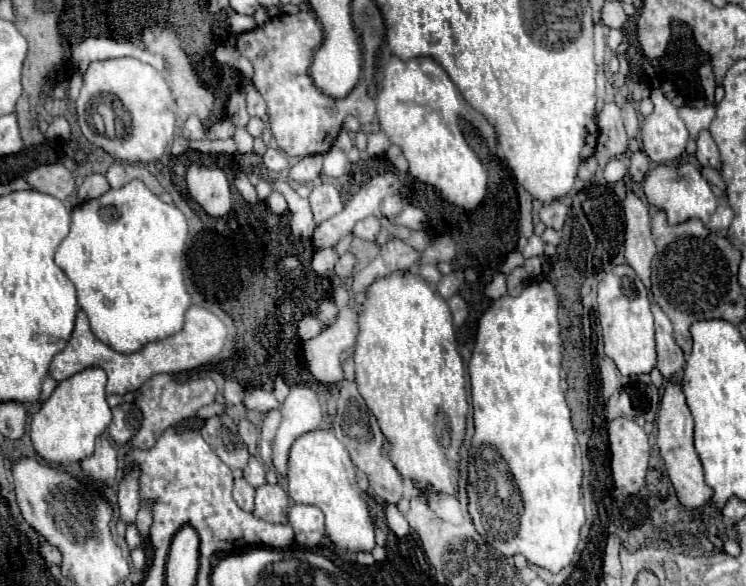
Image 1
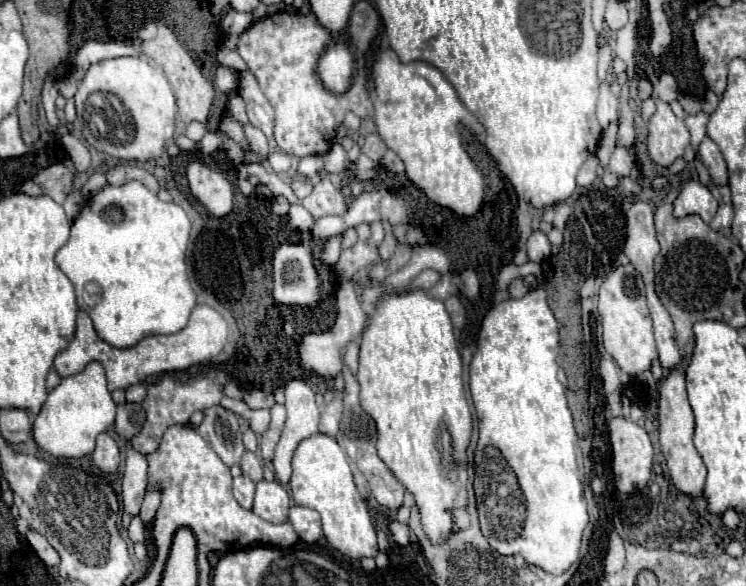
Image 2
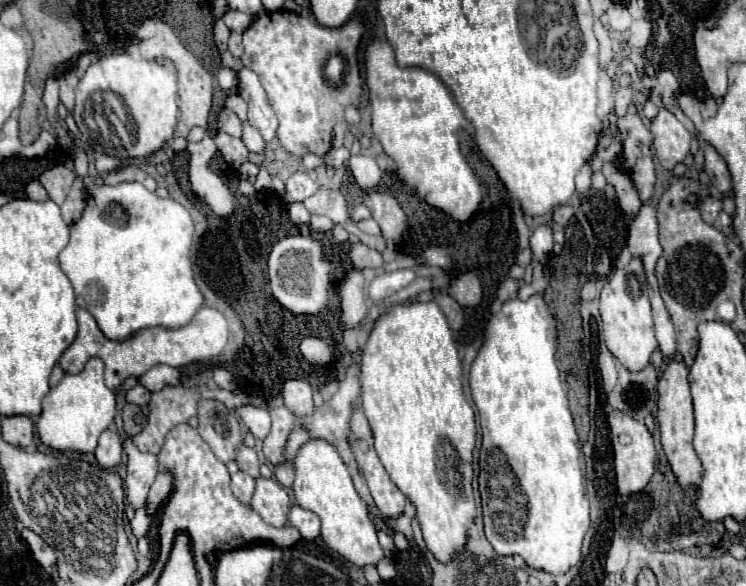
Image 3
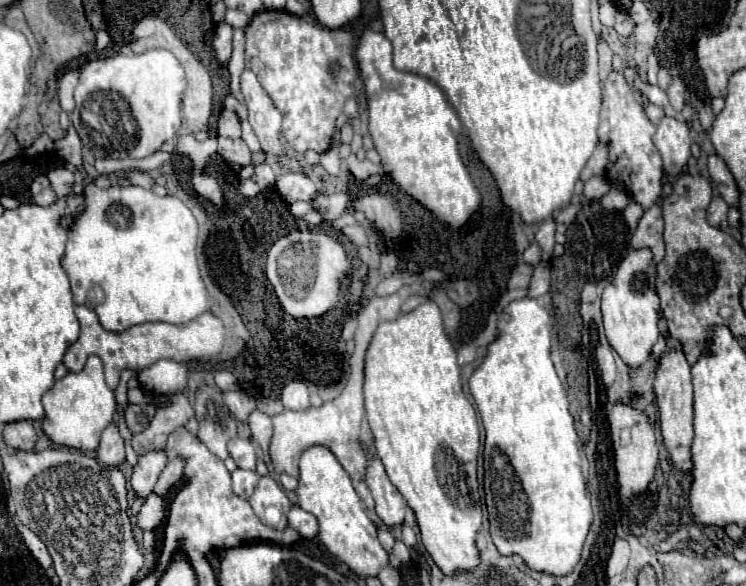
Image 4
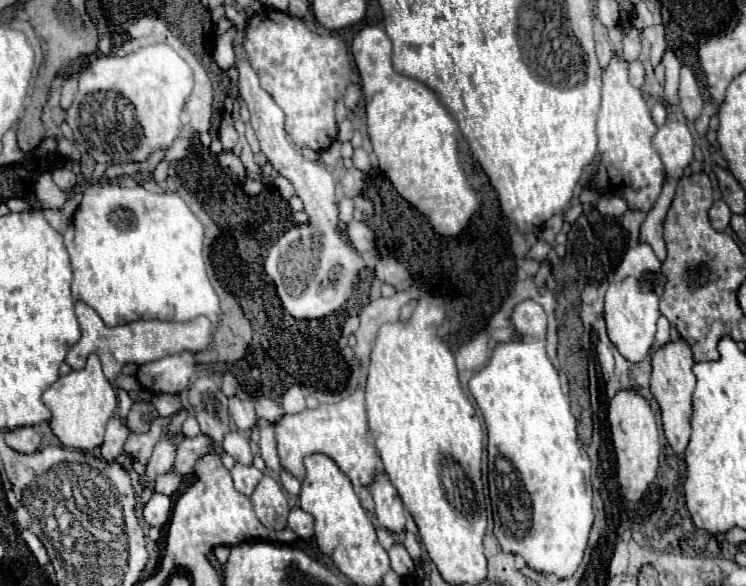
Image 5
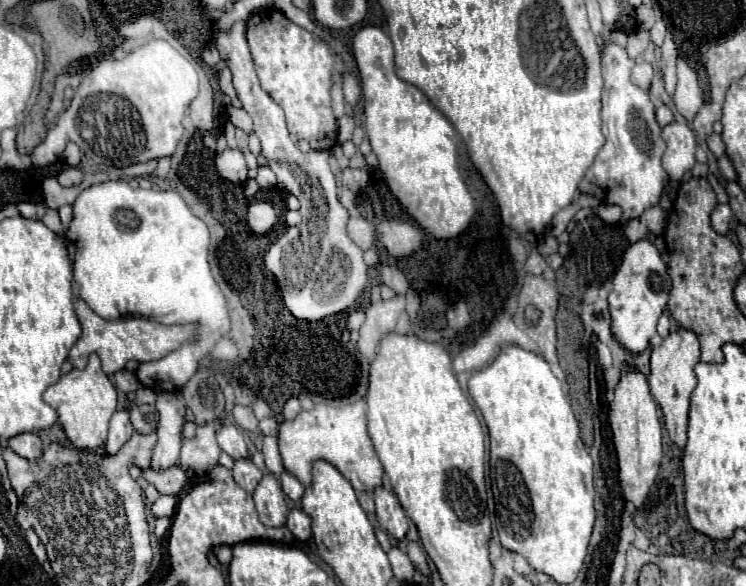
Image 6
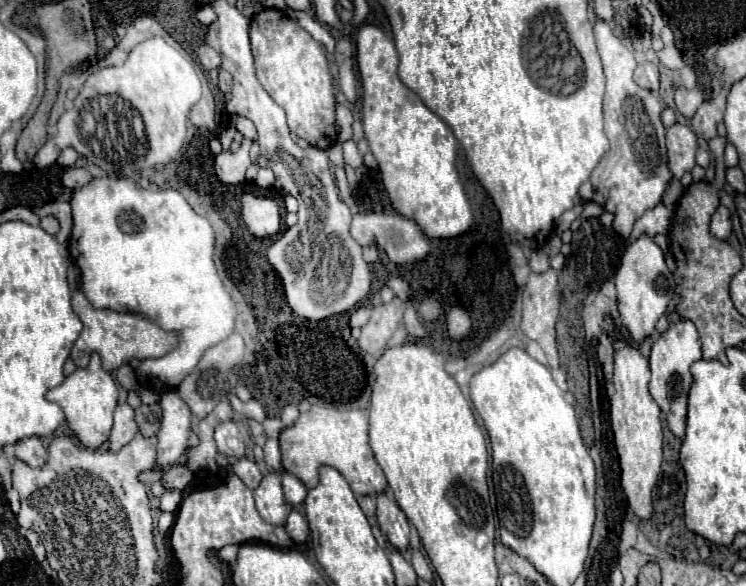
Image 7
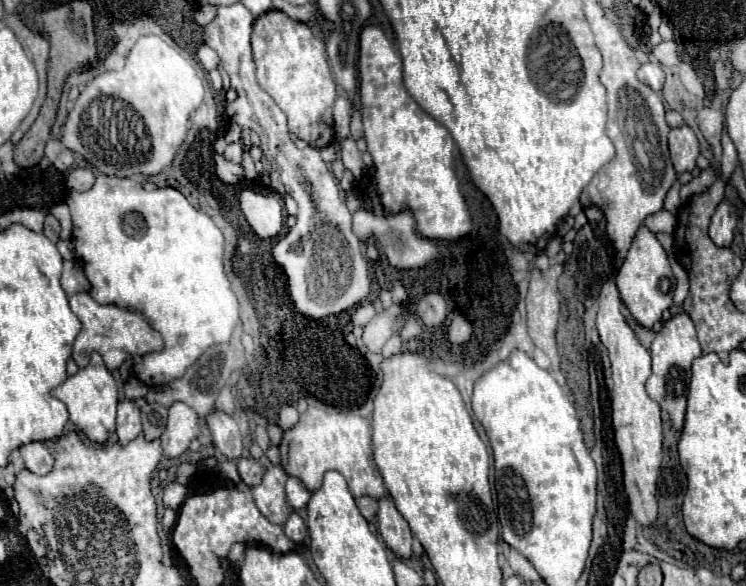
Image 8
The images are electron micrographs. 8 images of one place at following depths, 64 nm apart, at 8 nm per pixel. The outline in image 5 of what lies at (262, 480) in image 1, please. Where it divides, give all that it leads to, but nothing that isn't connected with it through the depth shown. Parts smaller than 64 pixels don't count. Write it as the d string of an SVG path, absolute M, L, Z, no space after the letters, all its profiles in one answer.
M230 432L230 434L226 434L222 446L224 446L226 454L230 454L238 464L252 466L252 450L244 436L240 436L238 432Z

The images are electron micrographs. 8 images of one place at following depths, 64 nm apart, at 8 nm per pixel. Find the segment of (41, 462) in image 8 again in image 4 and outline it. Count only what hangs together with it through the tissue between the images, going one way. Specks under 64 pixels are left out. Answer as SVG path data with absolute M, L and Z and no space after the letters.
M18 420L4 424L4 442L18 450L34 450L36 444L36 430L30 420Z

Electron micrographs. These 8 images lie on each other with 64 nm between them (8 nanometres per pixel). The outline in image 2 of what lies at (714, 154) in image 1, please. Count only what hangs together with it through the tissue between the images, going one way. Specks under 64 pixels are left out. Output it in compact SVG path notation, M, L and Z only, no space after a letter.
M704 136L704 140L698 146L698 156L700 156L702 164L708 168L710 178L712 178L714 184L726 184L728 182L726 162L724 162L718 146L712 142L712 138Z

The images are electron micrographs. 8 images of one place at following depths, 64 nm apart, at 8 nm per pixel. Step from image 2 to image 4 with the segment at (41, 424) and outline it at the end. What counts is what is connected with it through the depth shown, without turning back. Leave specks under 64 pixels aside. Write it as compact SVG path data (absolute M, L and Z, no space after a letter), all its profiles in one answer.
M90 356L82 372L68 372L62 380L58 380L44 396L44 420L42 430L44 434L58 446L76 448L82 452L92 452L98 448L102 430L112 422L116 414L116 400L114 392L104 382L102 360L98 356Z

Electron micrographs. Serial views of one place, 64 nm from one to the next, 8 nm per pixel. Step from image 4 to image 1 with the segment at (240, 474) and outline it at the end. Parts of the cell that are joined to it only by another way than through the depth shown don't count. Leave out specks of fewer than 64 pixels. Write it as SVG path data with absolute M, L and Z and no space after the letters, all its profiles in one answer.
M244 478L234 482L234 500L242 510L252 512L252 508L254 508L254 488Z

